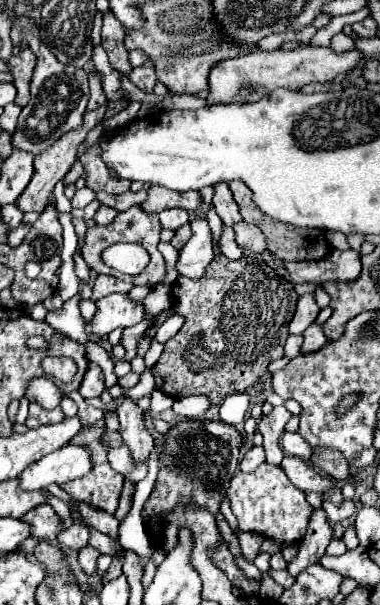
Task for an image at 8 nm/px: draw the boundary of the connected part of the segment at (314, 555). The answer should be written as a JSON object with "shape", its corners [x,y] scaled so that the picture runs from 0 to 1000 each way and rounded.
{"shape":[[[824,840],[813,869],[808,869],[808,883],[787,899],[787,916],[776,919],[776,926],[755,936],[766,952],[782,952],[792,942],[803,942],[818,932],[834,932],[850,916],[855,906],[866,902],[866,896],[876,893],[876,873],[861,860],[861,850],[850,840]]]}

